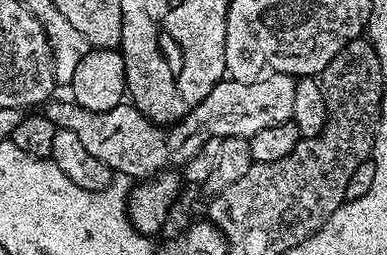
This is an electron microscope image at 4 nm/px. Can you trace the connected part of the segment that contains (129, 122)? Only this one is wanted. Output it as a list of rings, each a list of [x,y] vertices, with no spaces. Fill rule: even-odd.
[[[286,73],[271,75],[259,83],[239,83],[222,79],[212,91],[185,117],[162,128],[156,121],[143,116],[132,103],[122,103],[111,110],[96,113],[74,104],[72,100],[53,99],[44,106],[43,113],[58,129],[75,131],[83,147],[103,159],[114,174],[122,173],[134,179],[148,179],[159,173],[184,166],[207,143],[216,137],[254,137],[263,127],[275,127],[293,120],[297,81]]]

